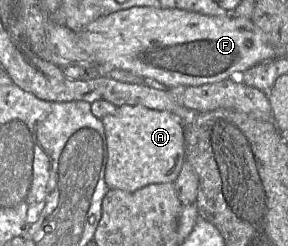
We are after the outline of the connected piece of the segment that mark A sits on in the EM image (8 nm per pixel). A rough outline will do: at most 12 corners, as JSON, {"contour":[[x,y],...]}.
{"contour":[[123,105],[101,119],[109,189],[174,183],[184,125]]}

